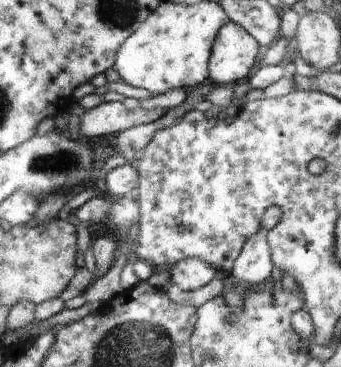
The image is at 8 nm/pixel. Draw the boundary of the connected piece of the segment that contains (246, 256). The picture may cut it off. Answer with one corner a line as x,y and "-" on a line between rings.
261,227
259,232
245,241
229,272
239,280
237,285
242,290
243,287
240,284
247,282
251,286
257,286
267,280
273,272
272,256
266,234
267,230

